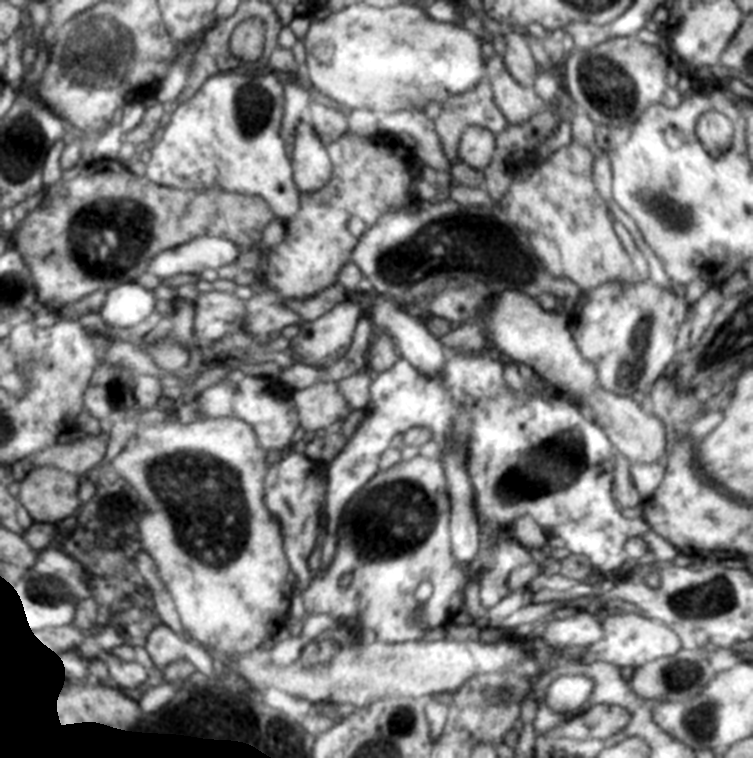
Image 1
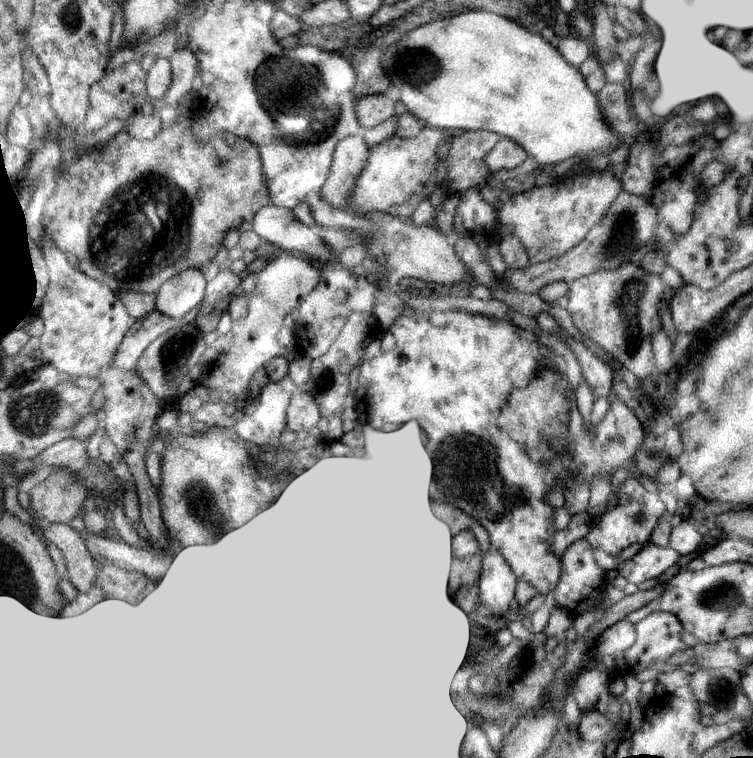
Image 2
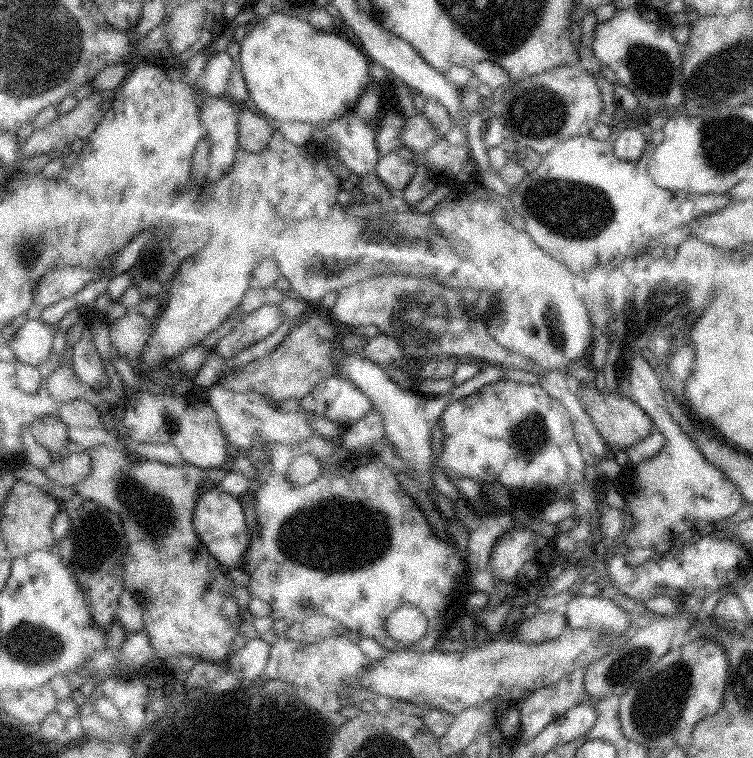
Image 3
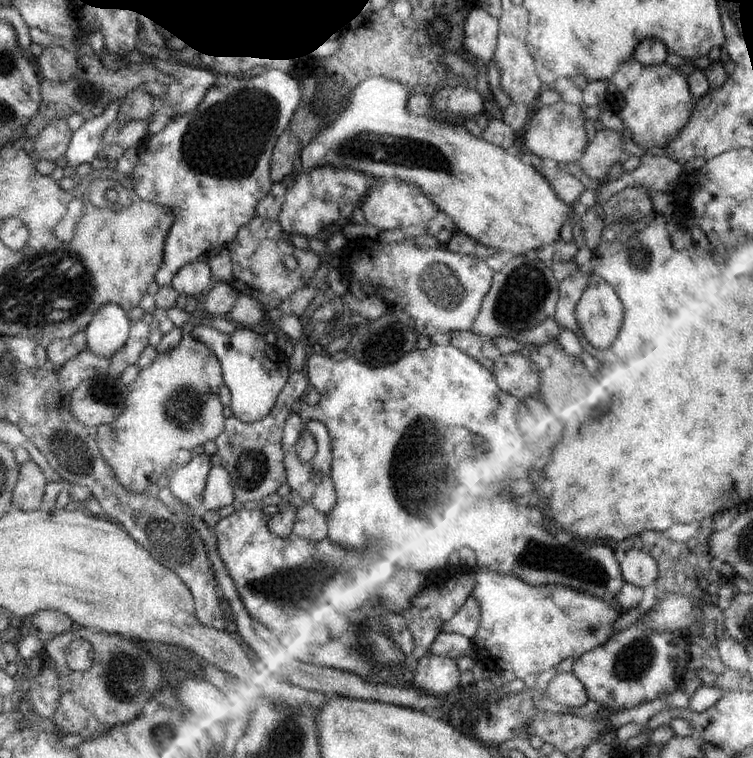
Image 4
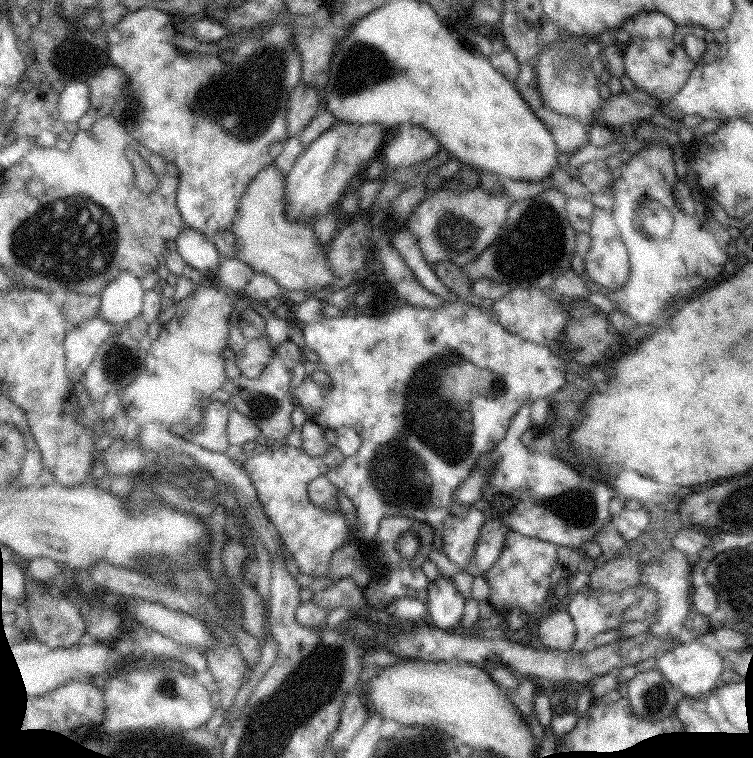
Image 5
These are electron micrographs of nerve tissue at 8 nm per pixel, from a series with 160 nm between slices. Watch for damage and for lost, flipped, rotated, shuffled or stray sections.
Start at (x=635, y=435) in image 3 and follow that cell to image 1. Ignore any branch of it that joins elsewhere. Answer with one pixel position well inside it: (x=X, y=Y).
(x=518, y=326)

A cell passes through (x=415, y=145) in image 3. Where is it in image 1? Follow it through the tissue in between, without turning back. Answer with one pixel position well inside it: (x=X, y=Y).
(x=515, y=102)

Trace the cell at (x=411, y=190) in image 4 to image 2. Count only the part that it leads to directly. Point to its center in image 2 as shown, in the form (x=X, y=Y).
(x=507, y=155)

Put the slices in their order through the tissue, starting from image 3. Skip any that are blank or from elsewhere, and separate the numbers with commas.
3, 1, 2, 5, 4

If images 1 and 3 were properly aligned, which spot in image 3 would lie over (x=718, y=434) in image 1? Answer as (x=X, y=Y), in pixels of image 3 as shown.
(x=678, y=393)

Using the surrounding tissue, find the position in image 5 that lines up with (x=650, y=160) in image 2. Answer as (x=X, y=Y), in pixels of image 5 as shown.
(x=566, y=169)

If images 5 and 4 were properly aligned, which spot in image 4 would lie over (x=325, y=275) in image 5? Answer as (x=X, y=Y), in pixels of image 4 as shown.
(x=335, y=308)

